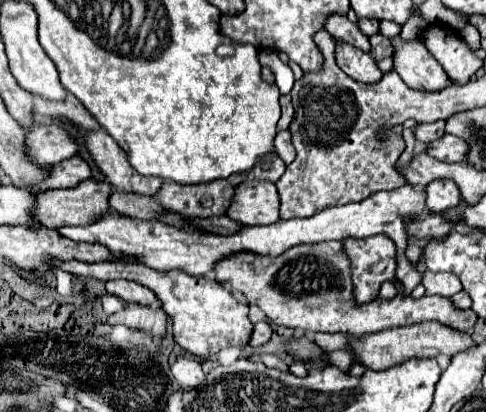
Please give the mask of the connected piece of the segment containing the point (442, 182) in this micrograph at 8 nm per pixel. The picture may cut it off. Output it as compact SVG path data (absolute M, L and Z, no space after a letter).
M447 178L429 182L425 186L425 194L427 194L425 204L431 212L441 212L441 208L453 208L453 204L461 200L461 192L457 184L453 184L453 180L447 180Z

